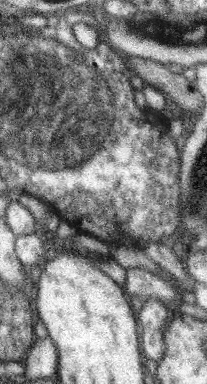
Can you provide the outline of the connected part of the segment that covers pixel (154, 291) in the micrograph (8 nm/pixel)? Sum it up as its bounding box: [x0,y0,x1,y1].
[125,267,179,304]

